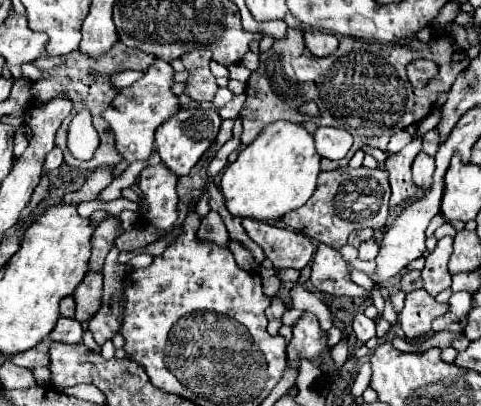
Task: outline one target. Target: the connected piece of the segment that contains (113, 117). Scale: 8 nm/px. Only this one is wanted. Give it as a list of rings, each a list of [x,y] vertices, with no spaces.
[[[155,60],[141,79],[127,88],[121,88],[109,108],[103,112],[103,120],[115,134],[115,148],[127,164],[137,160],[151,160],[153,156],[153,132],[159,124],[179,112],[179,98],[173,94],[175,70],[165,60]]]

